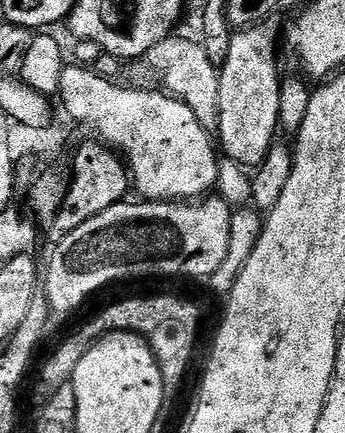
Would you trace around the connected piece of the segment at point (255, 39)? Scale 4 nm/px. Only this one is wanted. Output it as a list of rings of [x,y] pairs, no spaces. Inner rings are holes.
[[[260,23],[238,30],[232,36],[228,57],[218,70],[217,145],[228,162],[240,167],[262,164],[277,136],[281,73],[275,67],[275,33],[269,26]]]

